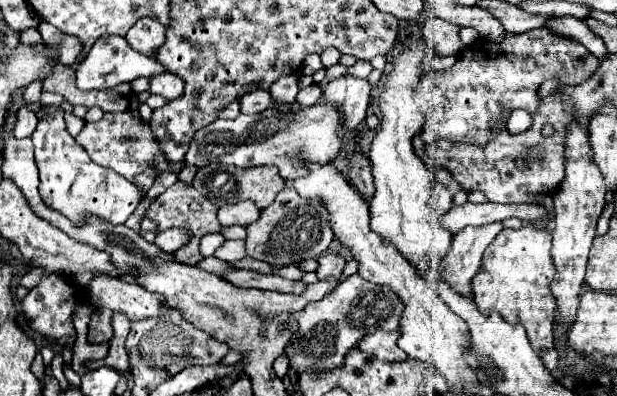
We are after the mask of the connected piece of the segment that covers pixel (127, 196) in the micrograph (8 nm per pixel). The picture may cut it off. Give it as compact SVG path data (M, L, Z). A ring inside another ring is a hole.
M48 107L46 113L48 117L38 121L36 131L32 133L36 165L40 171L38 191L46 207L62 213L74 225L84 225L86 217L90 215L112 225L124 223L142 201L140 189L122 175L118 175L116 171L104 169L88 157L88 153L66 131L62 109Z

